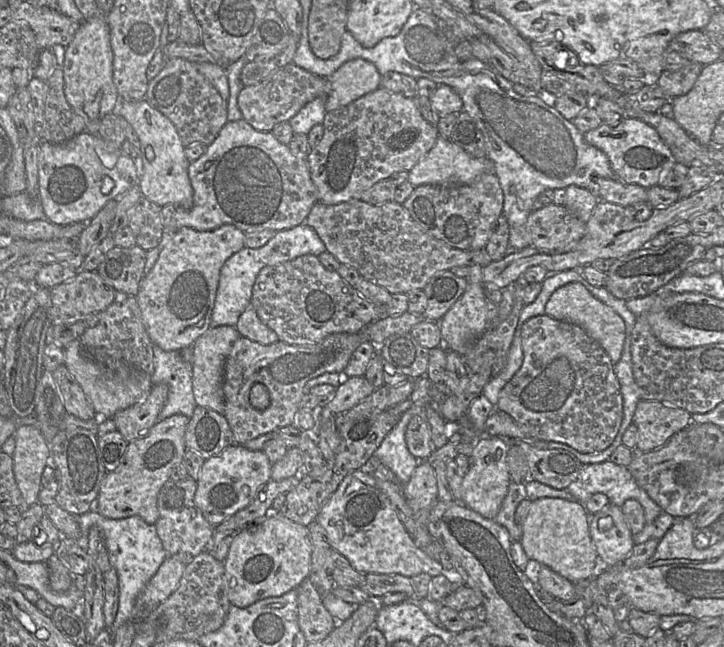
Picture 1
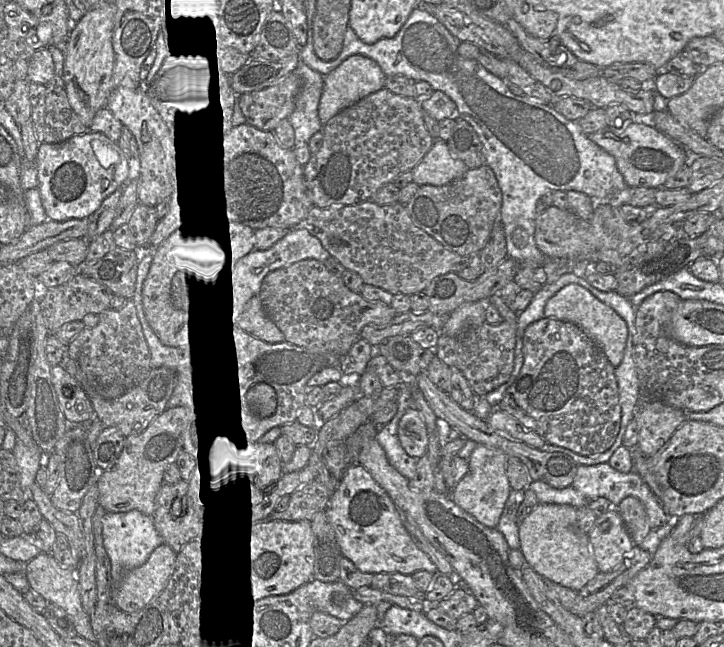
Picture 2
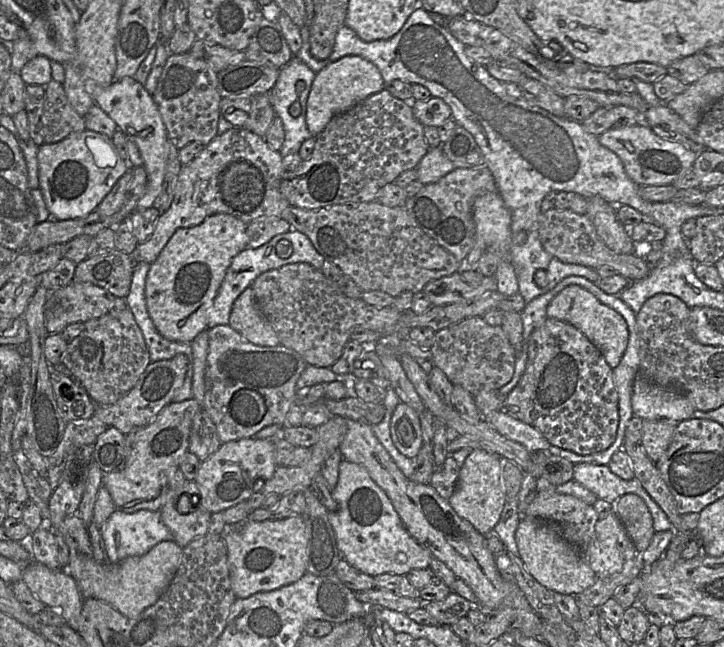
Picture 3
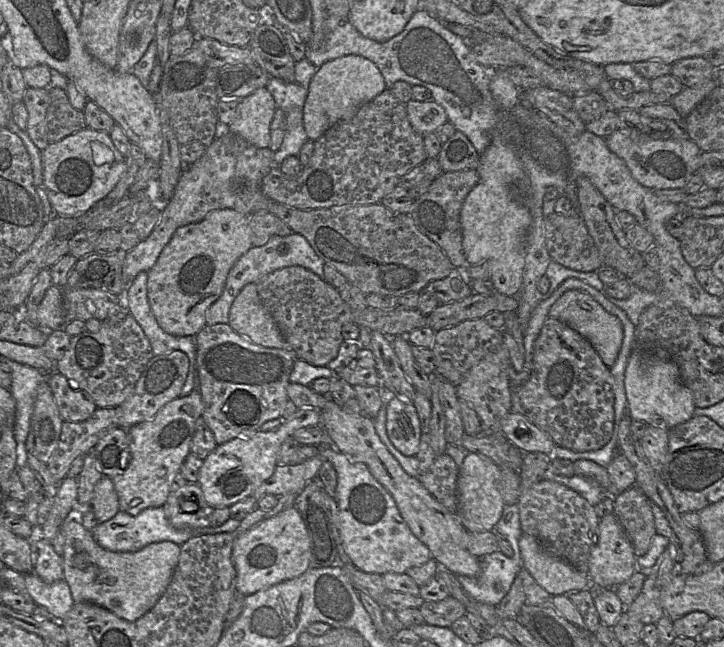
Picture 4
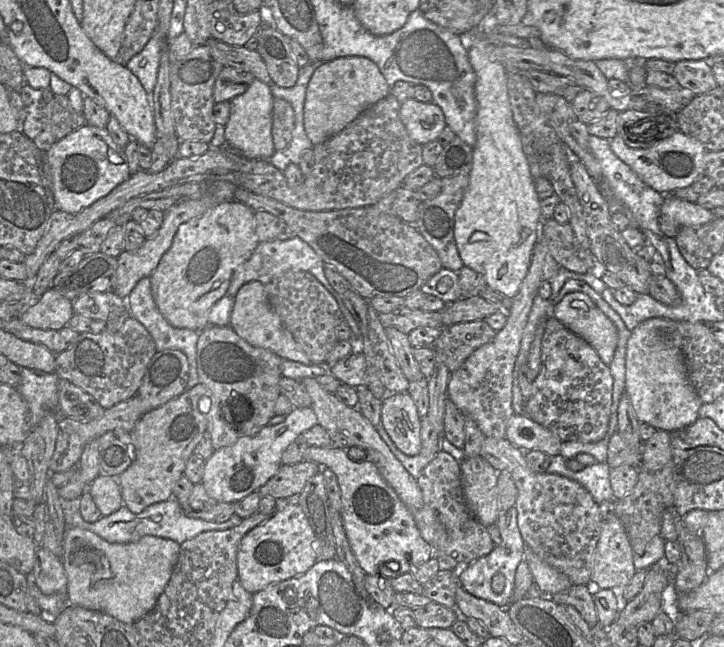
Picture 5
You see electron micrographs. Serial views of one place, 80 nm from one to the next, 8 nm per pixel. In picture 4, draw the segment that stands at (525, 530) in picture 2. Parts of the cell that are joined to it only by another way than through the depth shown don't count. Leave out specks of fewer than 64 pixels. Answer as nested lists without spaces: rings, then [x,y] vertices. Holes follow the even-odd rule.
[[[523,533],[519,539],[523,567],[533,576],[535,581],[552,596],[567,595],[591,587],[588,573],[581,572],[558,556],[548,552],[532,535]]]

